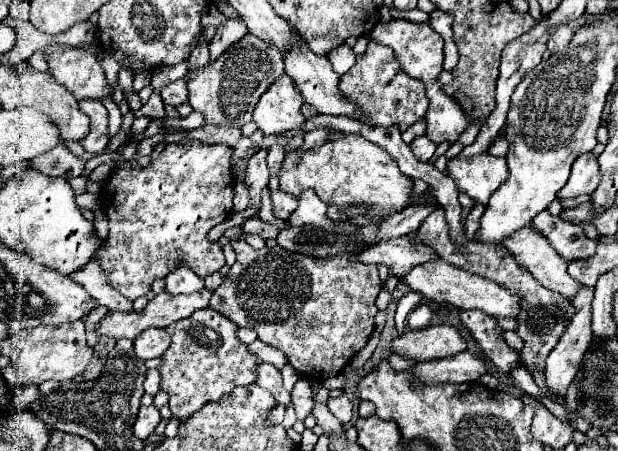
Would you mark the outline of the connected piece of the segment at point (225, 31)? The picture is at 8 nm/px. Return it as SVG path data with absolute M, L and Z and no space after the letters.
M227 19L217 27L217 33L209 45L211 49L211 59L217 59L225 49L229 49L235 41L239 41L247 33L245 23L239 19Z

